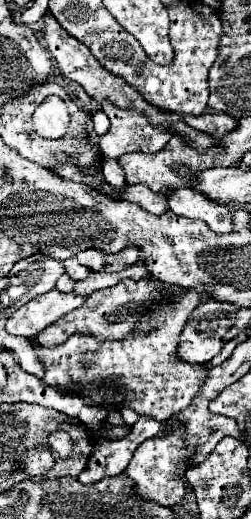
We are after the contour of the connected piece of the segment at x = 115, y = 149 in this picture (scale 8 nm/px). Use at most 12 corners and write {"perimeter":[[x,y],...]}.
{"perimeter":[[100,102],[110,130],[100,136],[104,158],[158,152],[170,128],[146,114]]}

